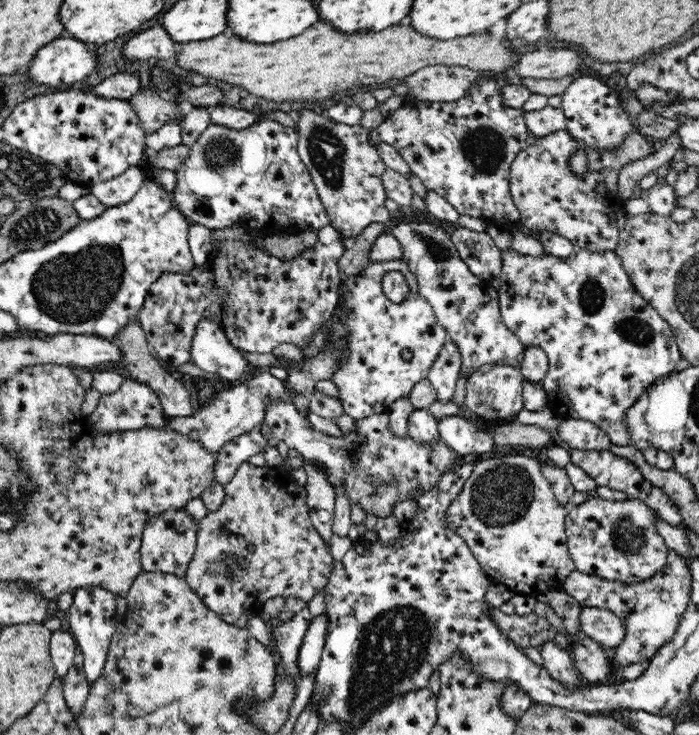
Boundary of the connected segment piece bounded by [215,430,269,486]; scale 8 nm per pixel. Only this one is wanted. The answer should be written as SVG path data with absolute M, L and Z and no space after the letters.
M250 431L226 442L217 452L215 482L229 484L238 473L240 466L252 456L265 452L268 441L260 431Z

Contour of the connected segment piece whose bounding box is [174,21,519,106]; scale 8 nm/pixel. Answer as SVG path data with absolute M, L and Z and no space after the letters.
M316 21L306 32L293 38L279 41L275 44L254 44L249 41L240 41L229 33L218 34L214 38L200 42L180 43L180 48L175 54L175 63L178 68L185 68L190 72L200 74L204 78L214 78L220 82L226 82L246 90L248 94L265 101L275 103L325 102L332 94L341 93L343 90L358 88L358 86L370 86L370 84L382 84L392 80L399 82L425 66L467 66L486 72L502 72L510 70L519 54L514 54L504 43L504 40L493 40L487 33L484 36L466 36L453 40L435 40L422 36L409 26L395 25L381 32L355 33L344 35L328 26L326 22Z

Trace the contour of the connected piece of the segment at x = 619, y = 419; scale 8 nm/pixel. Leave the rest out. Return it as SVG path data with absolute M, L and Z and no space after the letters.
M515 250L502 253L502 272L500 272L501 284L497 288L499 294L499 311L506 328L513 332L525 348L539 348L543 350L549 358L548 372L543 380L543 389L547 394L547 408L555 415L563 419L582 419L589 420L600 427L610 438L611 444L617 446L633 446L634 440L626 423L626 414L630 407L646 392L657 378L666 376L676 370L676 364L680 362L682 353L677 345L671 326L659 315L651 304L634 288L626 269L622 266L620 259L611 252L588 252L578 250L570 258L556 258L551 254L545 253L541 257L523 255Z

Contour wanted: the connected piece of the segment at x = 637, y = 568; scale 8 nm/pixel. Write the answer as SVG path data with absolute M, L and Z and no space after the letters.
M594 496L582 504L573 504L568 509L565 531L576 571L628 586L651 580L663 570L669 550L656 529L660 522L654 508L631 497L612 502Z

